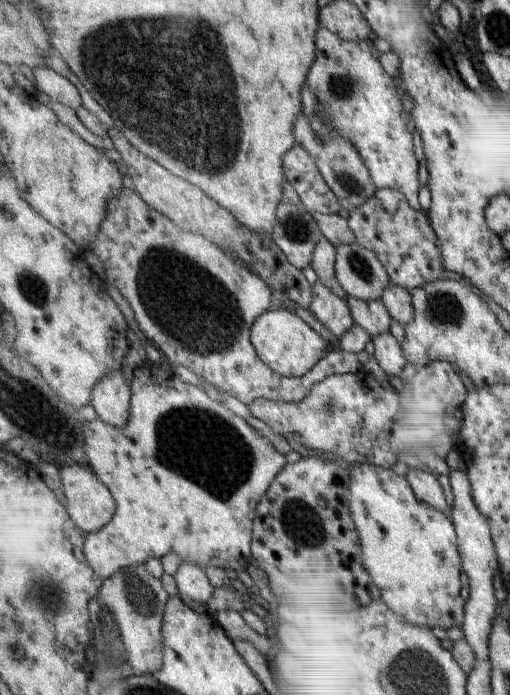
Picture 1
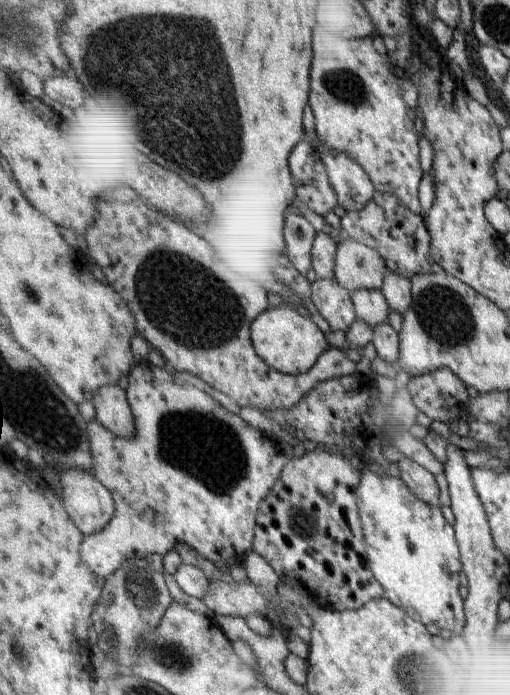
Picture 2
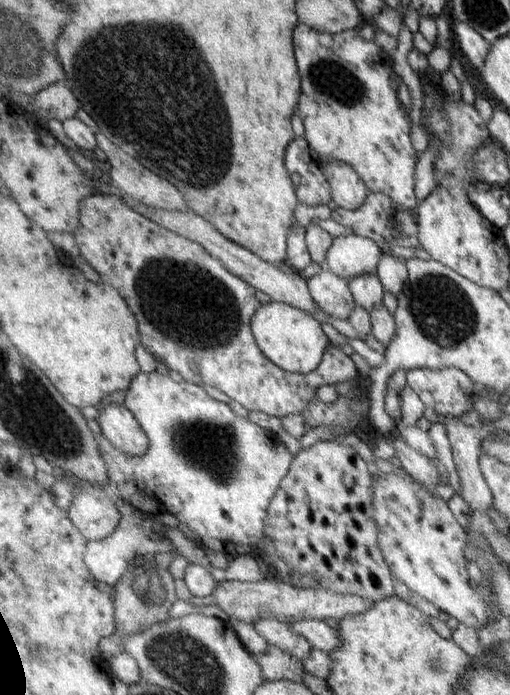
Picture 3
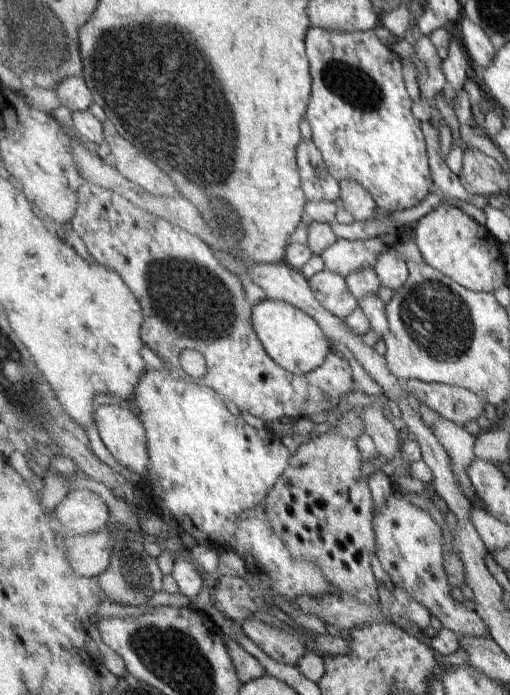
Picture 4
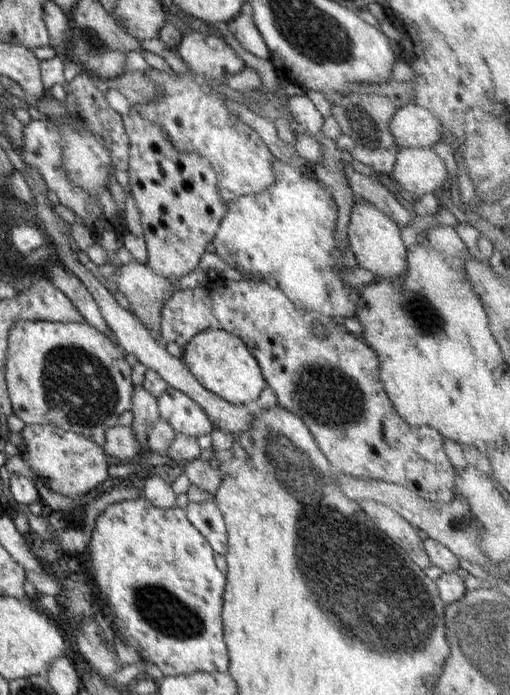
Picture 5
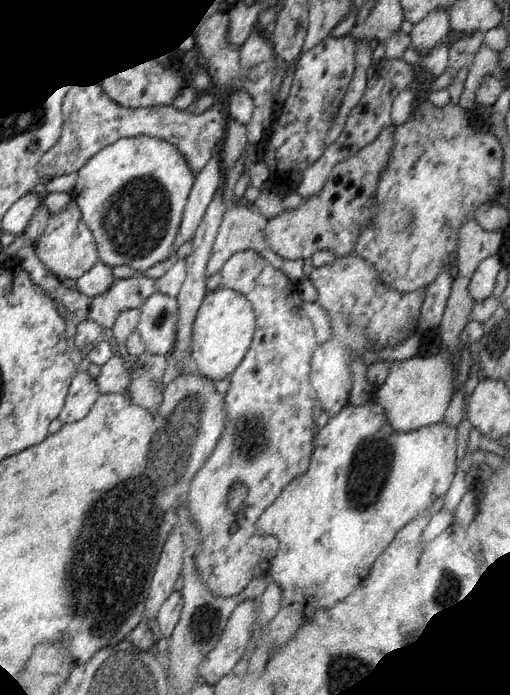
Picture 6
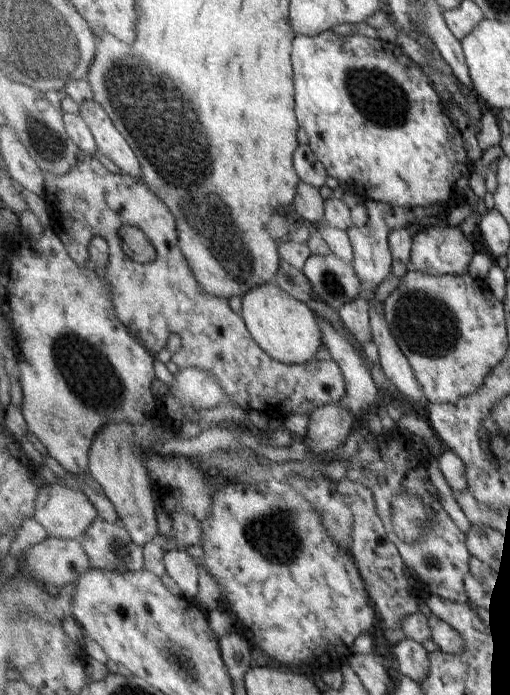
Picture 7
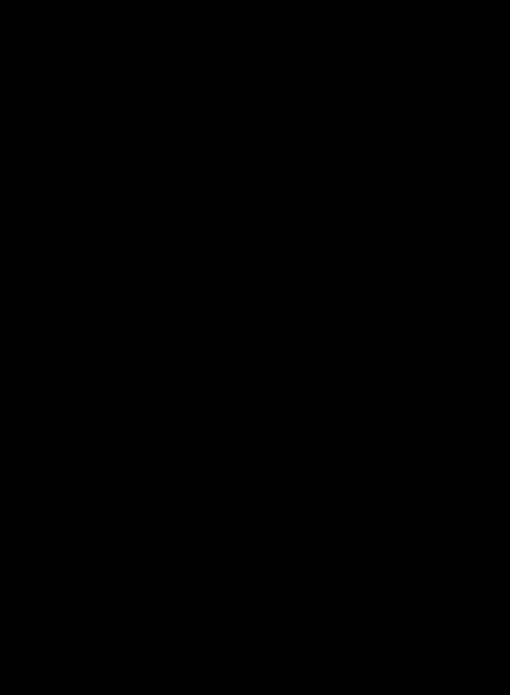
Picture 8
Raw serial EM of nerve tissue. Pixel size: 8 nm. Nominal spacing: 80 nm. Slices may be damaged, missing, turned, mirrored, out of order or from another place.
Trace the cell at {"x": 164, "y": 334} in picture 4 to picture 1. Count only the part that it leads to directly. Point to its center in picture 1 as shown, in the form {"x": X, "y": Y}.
{"x": 198, "y": 305}

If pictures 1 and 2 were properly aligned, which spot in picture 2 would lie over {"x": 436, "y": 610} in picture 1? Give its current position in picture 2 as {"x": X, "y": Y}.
{"x": 436, "y": 610}

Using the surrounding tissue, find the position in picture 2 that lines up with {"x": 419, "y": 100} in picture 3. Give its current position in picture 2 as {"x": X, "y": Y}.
{"x": 431, "y": 108}

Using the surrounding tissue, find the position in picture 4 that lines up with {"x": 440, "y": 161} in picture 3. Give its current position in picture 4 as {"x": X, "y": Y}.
{"x": 449, "y": 170}

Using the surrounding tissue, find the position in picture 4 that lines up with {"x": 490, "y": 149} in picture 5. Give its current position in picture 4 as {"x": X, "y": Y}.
{"x": 7, "y": 529}

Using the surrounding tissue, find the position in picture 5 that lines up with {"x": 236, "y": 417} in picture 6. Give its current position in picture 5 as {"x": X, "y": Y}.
{"x": 306, "y": 399}

